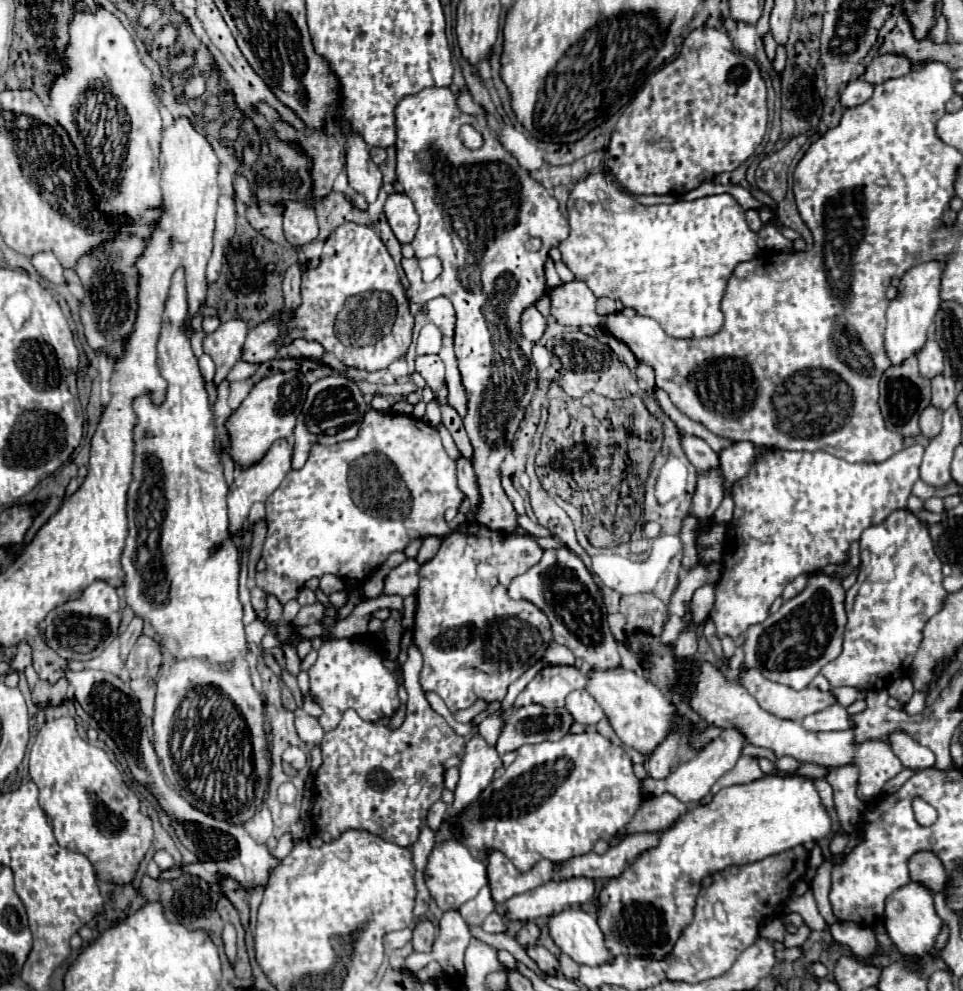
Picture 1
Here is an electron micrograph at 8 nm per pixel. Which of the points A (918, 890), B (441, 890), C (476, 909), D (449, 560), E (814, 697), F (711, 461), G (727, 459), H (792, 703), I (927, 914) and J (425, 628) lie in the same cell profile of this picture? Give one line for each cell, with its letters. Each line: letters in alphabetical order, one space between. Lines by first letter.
A I
B
C
D J
E H
F
G

